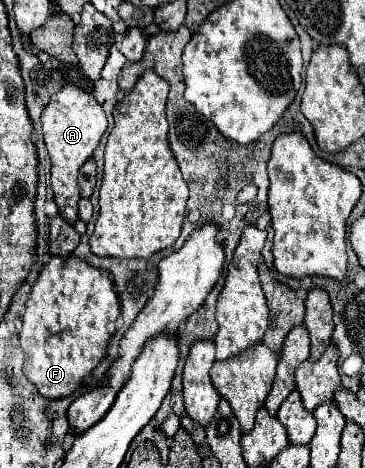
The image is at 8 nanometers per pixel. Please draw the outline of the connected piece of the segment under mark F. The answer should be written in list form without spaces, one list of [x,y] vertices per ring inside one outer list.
[[[53,256],[41,270],[35,286],[31,288],[21,328],[21,348],[25,352],[23,372],[31,384],[39,390],[47,400],[59,400],[77,390],[77,386],[91,374],[91,370],[107,356],[107,346],[111,336],[115,334],[115,324],[121,314],[121,306],[117,294],[113,292],[113,284],[109,276],[77,256],[61,258]]]

